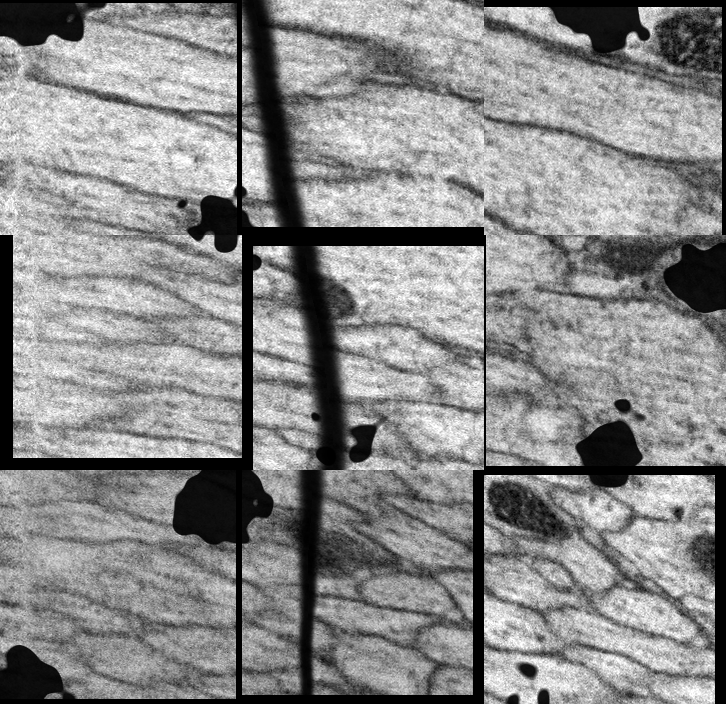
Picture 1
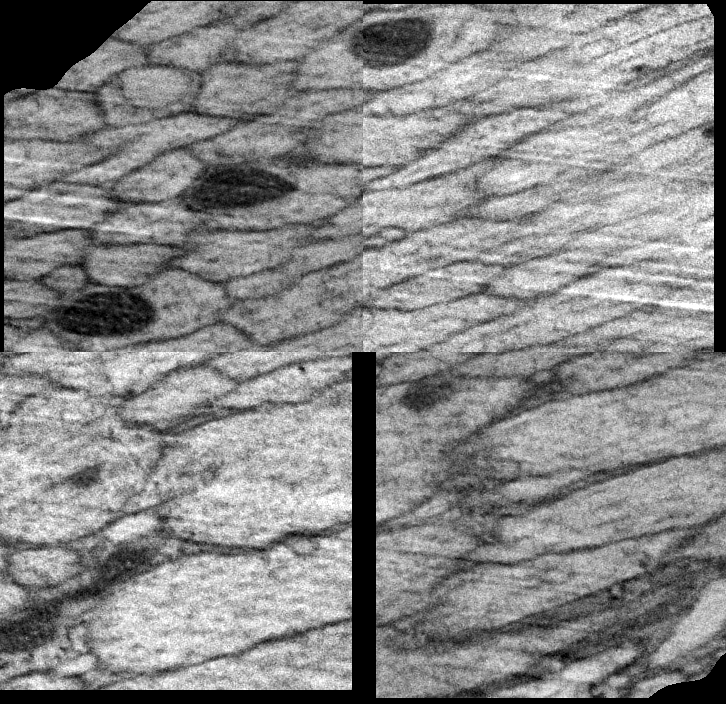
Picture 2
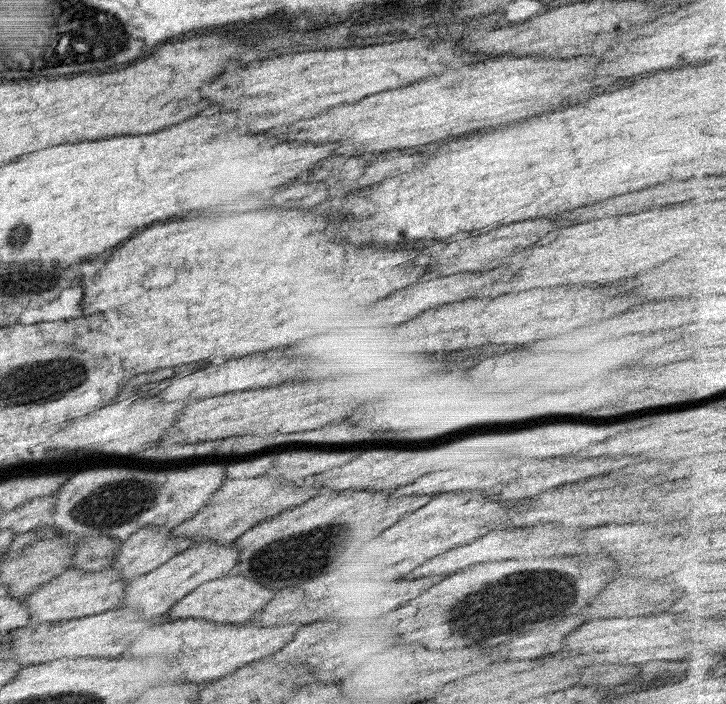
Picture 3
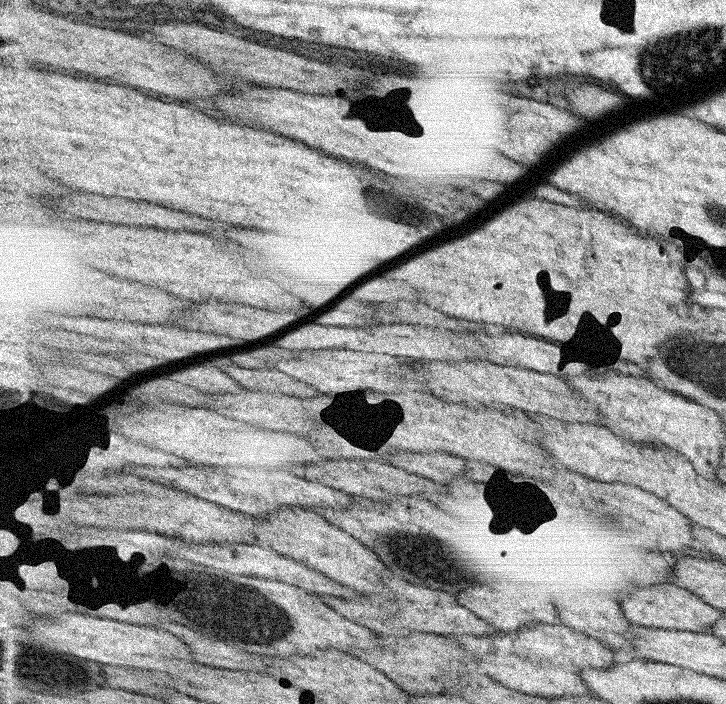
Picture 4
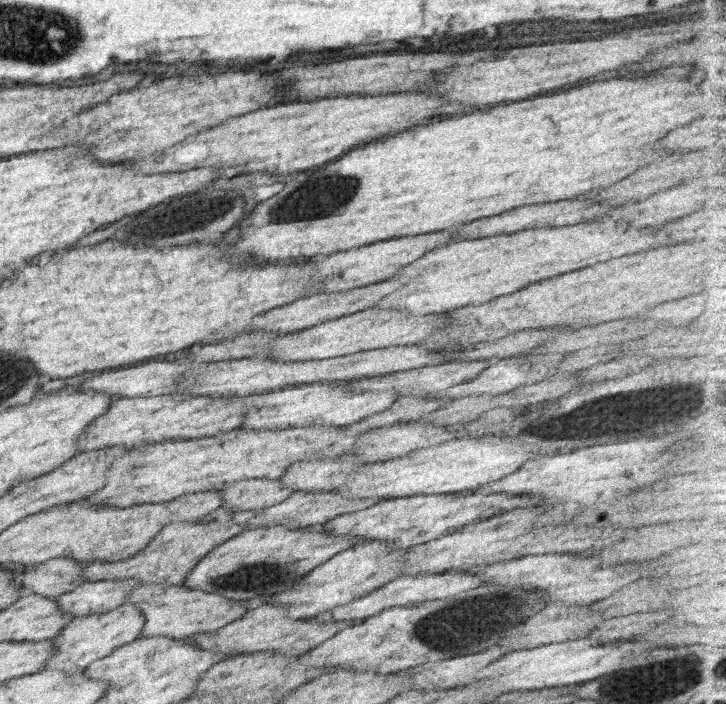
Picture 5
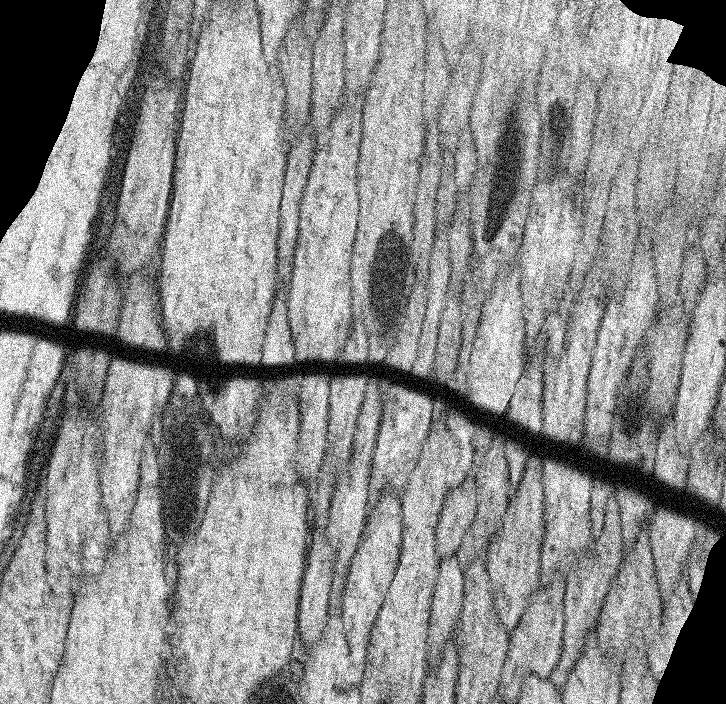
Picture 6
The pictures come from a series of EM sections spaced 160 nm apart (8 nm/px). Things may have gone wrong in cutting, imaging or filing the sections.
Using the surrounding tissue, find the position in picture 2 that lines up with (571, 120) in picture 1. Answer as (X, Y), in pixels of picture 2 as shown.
(277, 654)

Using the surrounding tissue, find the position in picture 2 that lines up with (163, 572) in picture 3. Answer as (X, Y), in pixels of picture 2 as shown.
(91, 242)

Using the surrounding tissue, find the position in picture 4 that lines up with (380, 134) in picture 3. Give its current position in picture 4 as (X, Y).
(365, 148)

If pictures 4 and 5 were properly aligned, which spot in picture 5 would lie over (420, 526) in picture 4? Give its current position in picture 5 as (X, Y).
(297, 540)

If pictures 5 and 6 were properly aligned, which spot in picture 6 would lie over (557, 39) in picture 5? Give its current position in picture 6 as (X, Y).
(139, 56)

